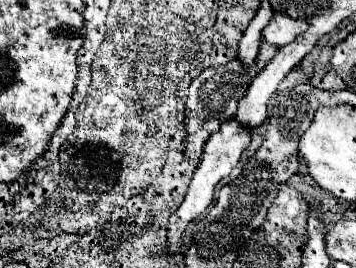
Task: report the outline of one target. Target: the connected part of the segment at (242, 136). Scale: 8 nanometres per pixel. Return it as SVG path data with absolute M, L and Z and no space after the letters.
M235 118L225 120L225 122L221 124L221 130L219 130L217 134L213 134L213 138L209 138L209 142L205 144L203 156L201 156L201 164L199 164L199 168L195 170L193 180L191 180L191 184L189 184L189 188L187 188L185 200L183 200L183 204L177 208L177 212L175 212L175 214L171 216L171 220L169 220L169 232L167 232L167 242L169 242L169 246L167 246L167 248L169 248L171 252L177 252L177 250L181 248L181 244L183 244L181 236L183 236L187 224L207 210L207 206L209 206L211 200L213 200L213 190L215 190L217 182L219 182L221 178L225 178L225 176L231 174L231 170L237 166L237 162L239 162L243 150L249 146L249 142L251 142L251 130L249 130L249 128L243 128Z

